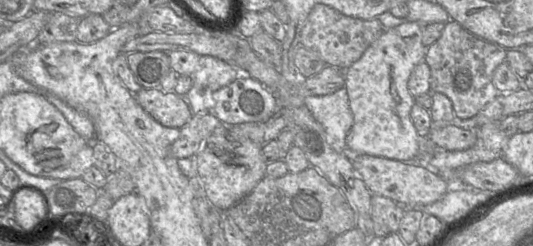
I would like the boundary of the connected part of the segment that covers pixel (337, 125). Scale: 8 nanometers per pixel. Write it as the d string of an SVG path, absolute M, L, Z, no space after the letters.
M345 87L323 96L309 96L304 105L325 131L328 144L338 153L347 152L346 137L353 125Z

